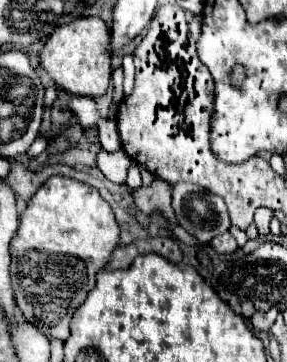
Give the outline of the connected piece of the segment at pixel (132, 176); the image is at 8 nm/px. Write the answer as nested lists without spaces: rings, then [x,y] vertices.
[[[132,161],[127,174],[127,185],[130,189],[138,189],[142,186],[142,179],[139,172],[138,165],[135,161]]]

